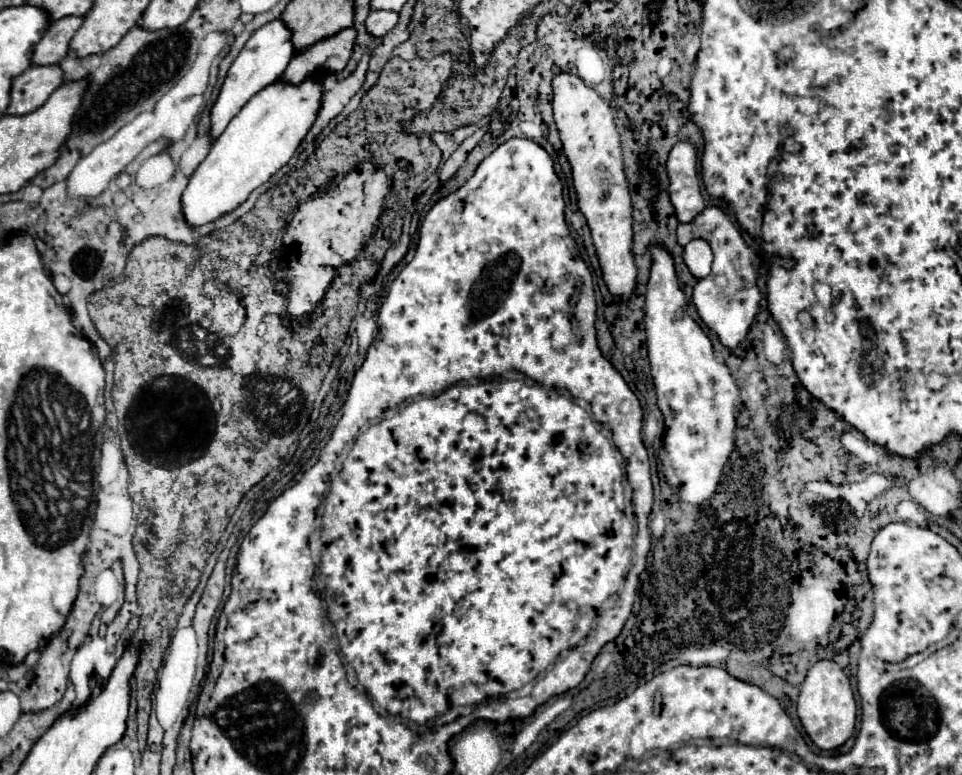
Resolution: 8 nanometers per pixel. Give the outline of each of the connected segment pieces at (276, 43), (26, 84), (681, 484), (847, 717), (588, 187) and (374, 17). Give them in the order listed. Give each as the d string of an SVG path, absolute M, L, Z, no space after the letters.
M274 20L266 26L262 26L258 32L254 32L254 36L246 42L242 52L238 54L238 58L230 66L230 70L226 74L226 80L222 84L220 96L218 96L218 100L212 108L212 128L210 128L210 132L212 132L214 138L224 132L228 122L242 110L242 106L256 92L260 92L266 84L272 84L274 80L278 80L282 76L282 72L286 70L286 64L292 60L292 56L296 52L290 38L292 38L292 30L282 20Z
M58 64L30 66L22 76L18 76L18 80L14 80L8 114L22 116L40 108L62 82L64 72Z
M658 242L650 246L652 268L646 284L646 302L644 302L644 328L646 328L646 346L650 358L650 370L654 386L658 384L658 408L664 414L664 448L662 448L662 470L670 486L678 490L678 496L686 504L702 504L708 500L718 486L720 474L728 456L734 448L734 406L738 400L738 386L728 372L724 362L718 362L712 350L710 338L704 334L700 324L688 314L688 300L678 284L678 272L674 266L672 254Z
M818 660L810 668L806 680L800 686L798 716L810 740L822 750L838 748L854 734L856 700L854 700L848 676L842 672L842 668L834 660Z
M558 74L552 80L554 88L554 120L560 132L560 140L564 144L564 154L568 156L568 162L572 166L574 176L574 188L578 194L578 206L582 214L588 220L588 226L592 230L592 240L600 258L600 266L604 272L604 280L614 296L628 298L634 292L636 286L636 264L634 256L630 252L632 248L632 202L630 202L630 188L624 176L622 168L622 152L620 152L620 134L614 124L612 110L608 102L596 94L590 86L586 86L578 76L574 74Z
M372 10L368 20L366 20L366 28L372 36L384 36L388 34L396 22L398 22L400 14L398 12L390 12L390 10Z

